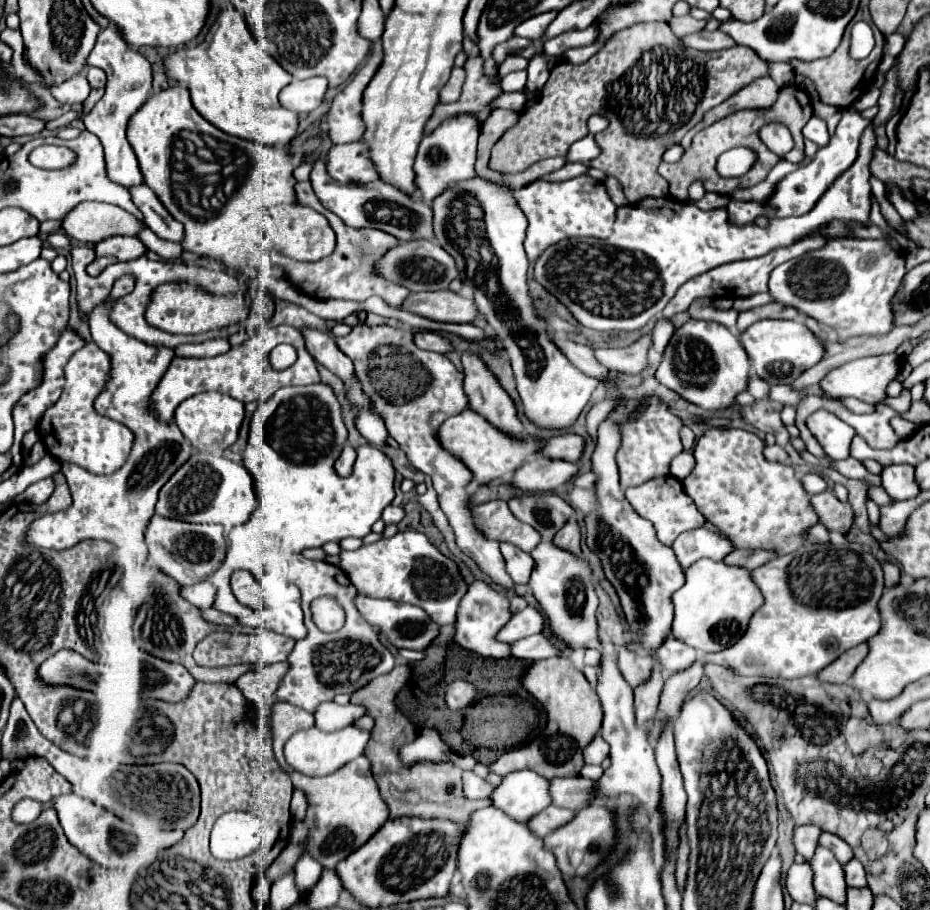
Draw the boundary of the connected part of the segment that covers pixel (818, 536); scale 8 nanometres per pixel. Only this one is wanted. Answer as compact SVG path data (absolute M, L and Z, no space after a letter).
M814 524L814 528L810 528L808 534L806 534L808 542L826 542L828 538L830 538L828 530L822 528L822 524Z

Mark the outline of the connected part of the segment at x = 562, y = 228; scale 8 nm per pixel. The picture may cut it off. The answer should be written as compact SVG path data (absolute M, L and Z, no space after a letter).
M584 174L566 182L532 182L520 190L516 190L514 200L518 208L524 212L528 220L526 238L524 238L524 250L528 260L536 260L548 246L572 238L572 236L594 236L594 238L606 238L612 232L616 210L618 206L610 200L604 182L594 180L592 176Z

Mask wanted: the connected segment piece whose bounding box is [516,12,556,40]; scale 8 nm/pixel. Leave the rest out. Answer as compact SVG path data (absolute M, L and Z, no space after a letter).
M544 12L544 14L532 16L530 20L524 20L524 22L518 24L518 28L516 28L516 36L538 40L538 38L544 34L544 30L548 28L548 24L554 20L554 16L556 16L556 12Z

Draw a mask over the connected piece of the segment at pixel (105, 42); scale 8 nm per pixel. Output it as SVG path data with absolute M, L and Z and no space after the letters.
M110 24L108 28L104 28L98 34L98 40L90 54L88 64L96 64L98 68L102 68L108 76L108 84L106 84L104 96L98 100L98 104L92 108L92 112L88 116L84 116L86 130L96 134L104 146L106 176L124 188L140 186L140 184L144 184L144 176L140 172L138 158L136 158L132 146L126 140L126 126L128 126L130 116L138 110L138 106L142 106L146 102L148 94L152 92L152 66L138 50L128 46L122 32L114 24Z

